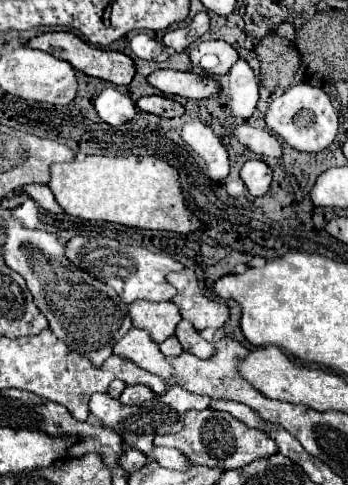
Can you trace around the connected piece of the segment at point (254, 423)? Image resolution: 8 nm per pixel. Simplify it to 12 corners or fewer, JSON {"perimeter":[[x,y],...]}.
{"perimeter":[[211,399],[211,407],[231,413],[235,419],[249,427],[265,423],[261,417],[253,415],[251,409],[225,401]]}

